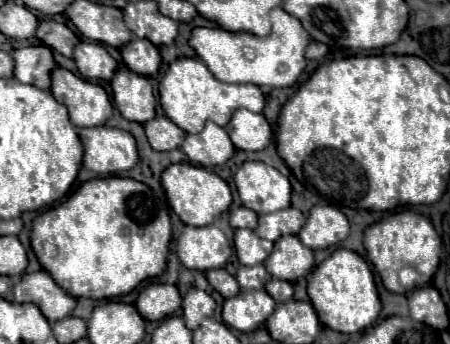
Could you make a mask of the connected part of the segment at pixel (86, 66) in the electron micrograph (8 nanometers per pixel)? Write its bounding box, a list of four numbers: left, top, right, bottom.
[74,41,118,81]

